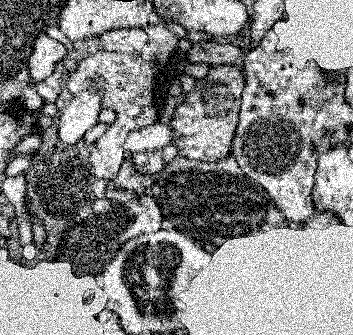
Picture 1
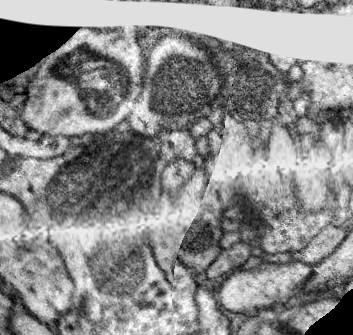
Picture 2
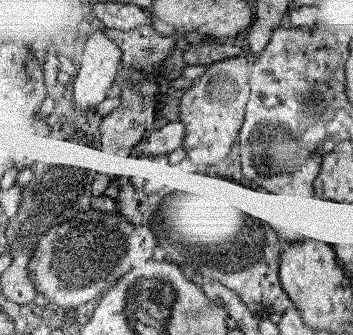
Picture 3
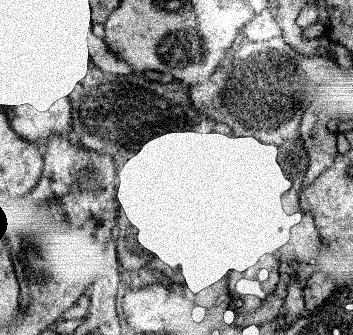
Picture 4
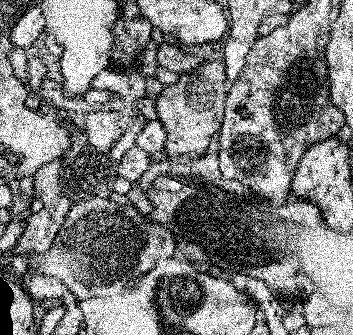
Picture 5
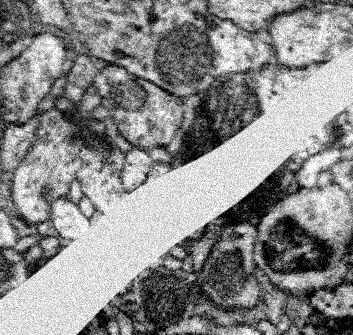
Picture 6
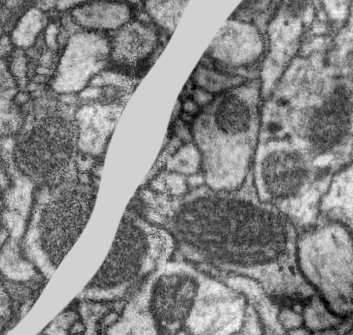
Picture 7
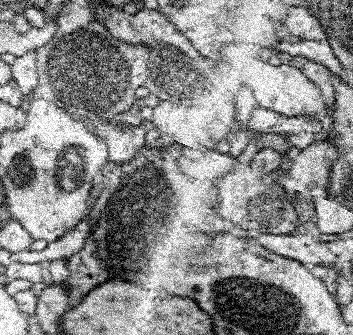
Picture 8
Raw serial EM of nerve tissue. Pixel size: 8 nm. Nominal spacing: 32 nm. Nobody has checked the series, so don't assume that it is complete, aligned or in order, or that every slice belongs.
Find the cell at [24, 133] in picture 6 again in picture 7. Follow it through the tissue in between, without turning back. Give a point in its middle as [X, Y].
[97, 15]

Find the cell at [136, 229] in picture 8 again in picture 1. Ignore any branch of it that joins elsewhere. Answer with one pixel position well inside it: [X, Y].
[213, 202]

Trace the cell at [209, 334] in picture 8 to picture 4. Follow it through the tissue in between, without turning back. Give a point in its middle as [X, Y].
[15, 165]

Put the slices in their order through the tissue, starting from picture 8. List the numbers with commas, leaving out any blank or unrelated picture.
8, 4, 5, 7, 3, 2, 1, 6

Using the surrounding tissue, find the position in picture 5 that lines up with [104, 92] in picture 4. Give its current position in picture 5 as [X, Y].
[260, 257]

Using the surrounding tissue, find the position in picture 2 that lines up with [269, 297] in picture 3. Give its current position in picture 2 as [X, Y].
[15, 179]

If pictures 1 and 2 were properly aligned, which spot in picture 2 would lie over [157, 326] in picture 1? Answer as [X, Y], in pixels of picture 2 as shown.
[64, 52]

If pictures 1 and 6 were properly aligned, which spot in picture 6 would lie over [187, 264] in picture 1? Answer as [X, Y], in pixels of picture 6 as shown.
[301, 214]

